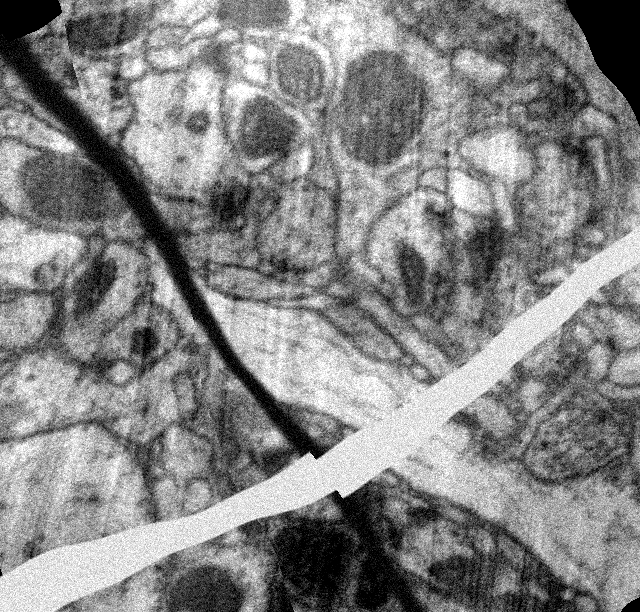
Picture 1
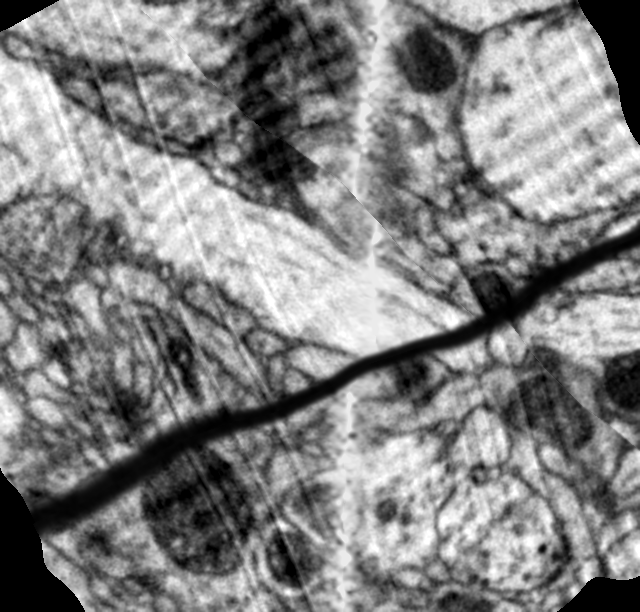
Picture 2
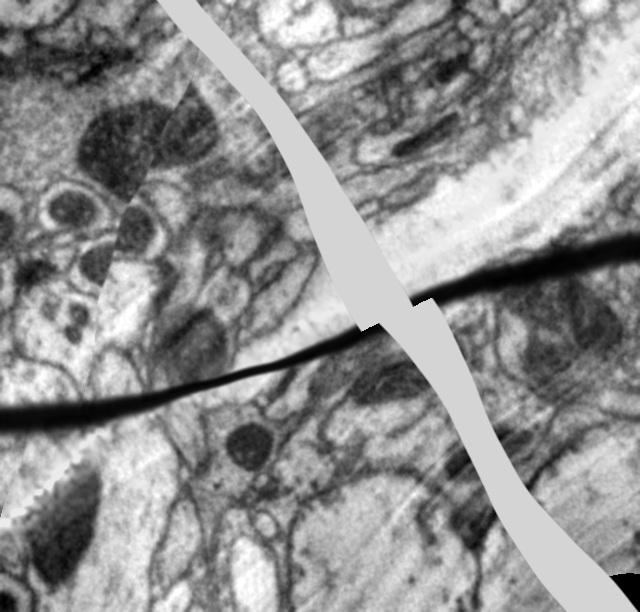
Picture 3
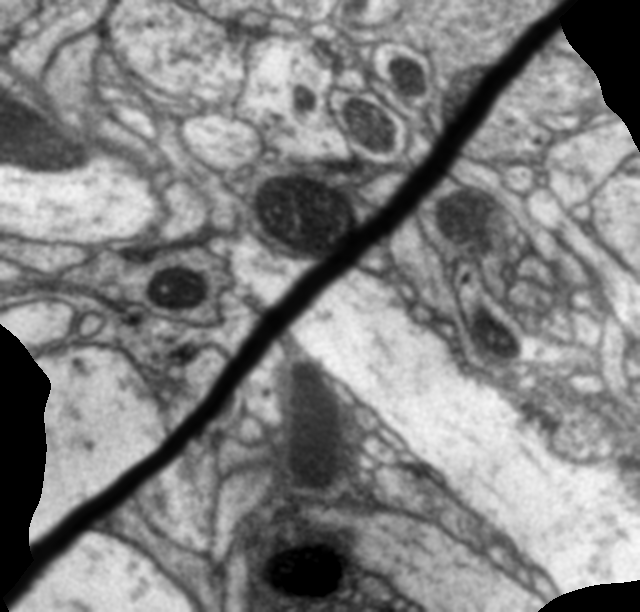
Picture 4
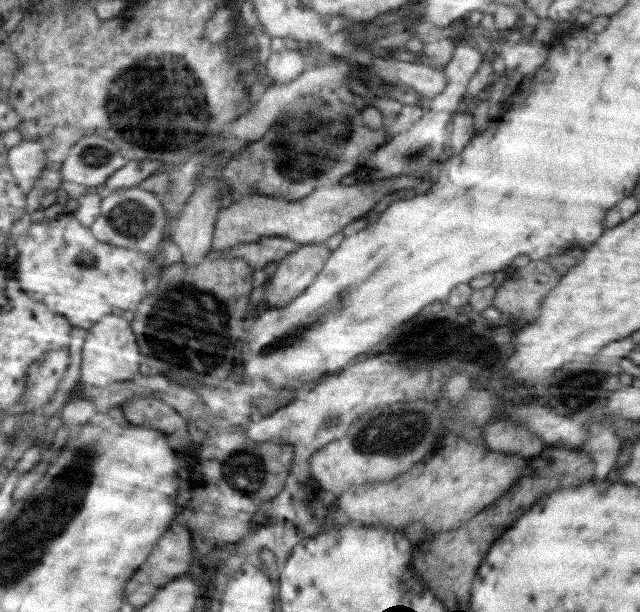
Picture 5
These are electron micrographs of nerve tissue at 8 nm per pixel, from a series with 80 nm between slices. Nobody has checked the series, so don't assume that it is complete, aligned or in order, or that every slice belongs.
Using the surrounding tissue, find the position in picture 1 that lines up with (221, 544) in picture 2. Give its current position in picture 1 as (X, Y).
(360, 74)

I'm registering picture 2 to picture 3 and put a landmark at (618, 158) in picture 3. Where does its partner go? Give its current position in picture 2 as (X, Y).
(99, 138)

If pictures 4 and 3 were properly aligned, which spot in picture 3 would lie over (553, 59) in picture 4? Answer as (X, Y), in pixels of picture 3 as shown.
(135, 50)

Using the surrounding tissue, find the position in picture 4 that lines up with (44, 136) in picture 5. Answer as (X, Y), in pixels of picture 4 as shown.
(406, 5)

